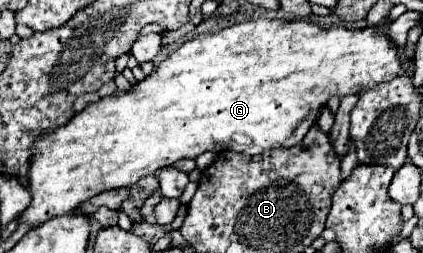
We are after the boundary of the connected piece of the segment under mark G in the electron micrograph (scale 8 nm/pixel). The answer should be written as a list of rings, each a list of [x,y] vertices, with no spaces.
[[[258,18],[252,22],[242,22],[236,26],[230,26],[226,30],[220,30],[216,34],[198,34],[196,38],[184,42],[170,58],[166,58],[146,80],[138,82],[130,92],[118,92],[112,96],[102,98],[100,102],[88,104],[80,114],[76,114],[66,126],[56,128],[56,132],[38,138],[36,146],[32,146],[32,164],[28,170],[30,176],[30,194],[32,194],[32,204],[28,210],[22,212],[20,222],[28,224],[44,224],[46,220],[62,214],[70,214],[80,202],[86,202],[94,198],[100,192],[114,190],[114,188],[130,188],[136,184],[140,178],[154,174],[160,168],[172,166],[174,162],[182,158],[196,158],[202,152],[224,152],[224,150],[234,150],[246,156],[256,156],[262,154],[268,148],[290,148],[302,142],[302,138],[308,134],[308,130],[314,126],[314,116],[318,118],[322,108],[328,104],[332,96],[350,96],[350,94],[360,94],[362,90],[370,90],[382,82],[390,82],[400,74],[400,56],[398,56],[398,46],[388,38],[384,32],[376,32],[374,28],[322,28],[314,22],[304,22],[304,20],[268,20],[268,18]]]

